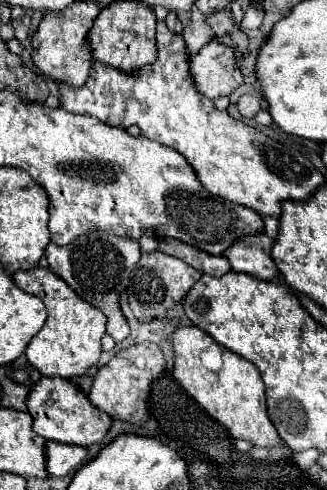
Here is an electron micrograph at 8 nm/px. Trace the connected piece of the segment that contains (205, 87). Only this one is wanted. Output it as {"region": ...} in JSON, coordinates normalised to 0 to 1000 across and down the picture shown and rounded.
{"region":[[[664,82],[633,86],[578,131],[602,184],[639,204],[706,196],[743,167],[713,102]]]}

